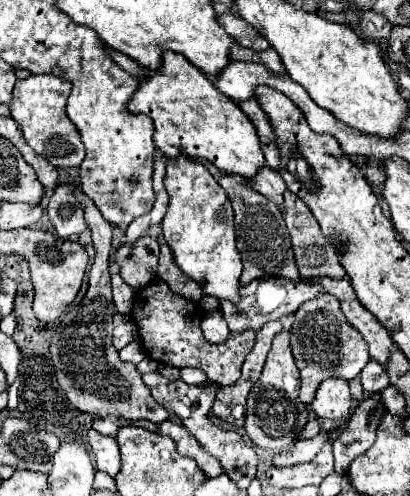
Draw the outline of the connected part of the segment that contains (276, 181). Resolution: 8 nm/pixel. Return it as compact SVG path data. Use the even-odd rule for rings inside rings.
M263 166L263 168L259 168L257 176L253 176L249 182L253 184L253 188L259 194L269 198L273 204L277 204L277 206L283 204L283 192L287 188L285 188L285 180L281 180L281 174L277 170Z

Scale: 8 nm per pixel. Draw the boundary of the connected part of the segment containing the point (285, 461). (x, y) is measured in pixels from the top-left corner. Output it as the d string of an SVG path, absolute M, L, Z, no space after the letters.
M319 432L311 440L297 440L297 444L293 444L291 450L276 454L273 464L276 467L290 467L299 462L313 460L313 456L319 452L319 448L323 448L323 444L325 444L325 432Z

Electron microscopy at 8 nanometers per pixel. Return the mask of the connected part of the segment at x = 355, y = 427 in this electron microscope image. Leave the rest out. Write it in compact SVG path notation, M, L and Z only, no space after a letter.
M369 398L361 402L361 408L357 408L357 412L349 420L349 428L345 428L337 444L333 444L337 474L343 476L351 460L361 456L361 452L365 452L369 446L373 446L377 426L383 416L385 416L385 406L379 404L377 400Z

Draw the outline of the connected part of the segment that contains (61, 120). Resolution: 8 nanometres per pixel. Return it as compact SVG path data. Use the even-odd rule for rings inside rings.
M49 74L29 76L25 80L17 80L13 90L13 100L9 104L11 116L21 126L27 144L57 168L79 166L85 158L85 148L79 138L79 132L65 114L69 92L71 92L71 84L59 76L57 78Z

